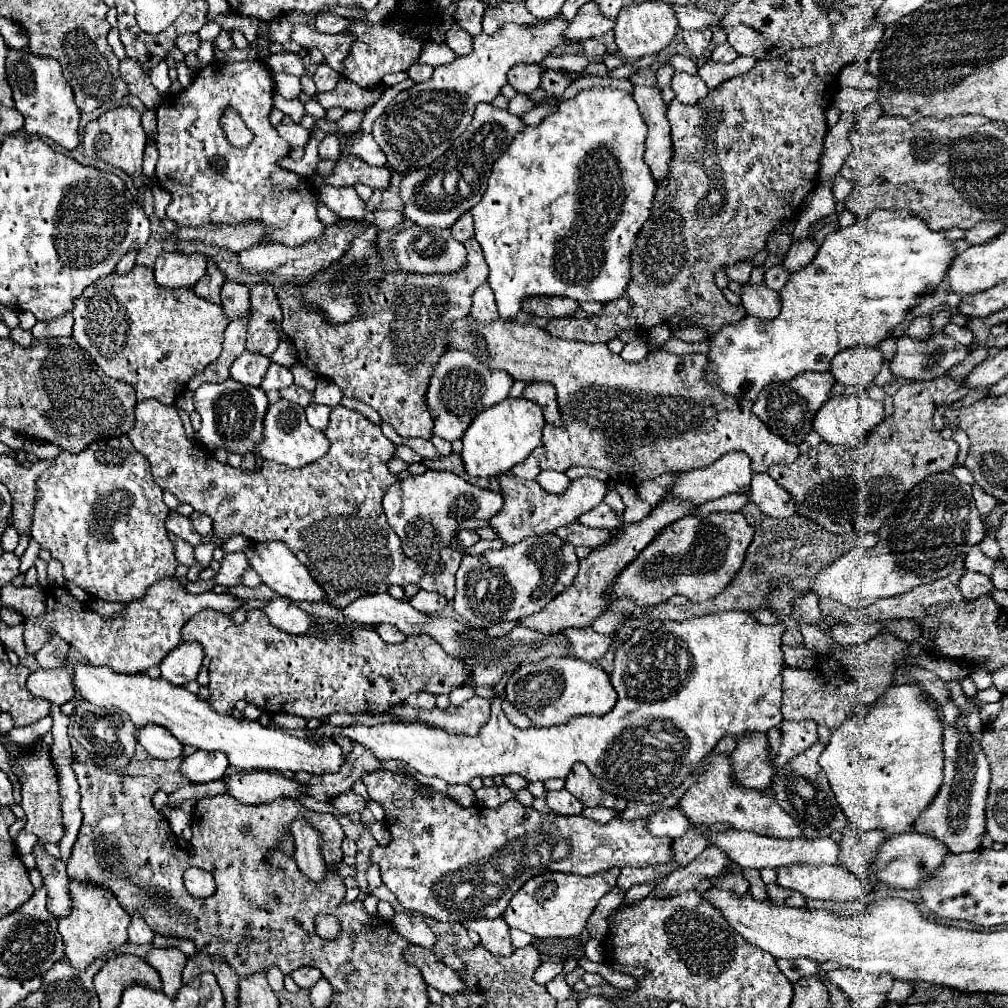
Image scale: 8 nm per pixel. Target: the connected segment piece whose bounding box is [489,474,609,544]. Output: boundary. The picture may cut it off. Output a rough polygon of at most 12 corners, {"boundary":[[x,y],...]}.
{"boundary":[[511,474],[489,526],[505,544],[573,524],[601,504],[605,482],[583,476],[561,496]]}

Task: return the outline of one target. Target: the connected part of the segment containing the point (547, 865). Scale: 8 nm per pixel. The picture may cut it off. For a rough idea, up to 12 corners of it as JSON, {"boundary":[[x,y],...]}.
{"boundary":[[361,776],[403,908],[499,918],[533,876],[673,862],[645,820],[463,808]]}

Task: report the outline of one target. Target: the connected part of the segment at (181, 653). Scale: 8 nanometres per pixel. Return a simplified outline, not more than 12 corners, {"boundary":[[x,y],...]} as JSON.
{"boundary":[[183,642],[161,662],[161,678],[183,686],[197,678],[203,648]]}

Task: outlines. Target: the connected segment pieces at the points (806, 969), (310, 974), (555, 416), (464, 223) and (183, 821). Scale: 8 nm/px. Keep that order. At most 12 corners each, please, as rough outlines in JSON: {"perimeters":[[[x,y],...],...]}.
{"perimeters":[[[805,958],[779,960],[791,982],[817,976],[819,962]],[[311,966],[291,974],[297,986],[311,988],[321,980],[321,970]],[[527,384],[523,398],[541,406],[545,422],[563,426],[551,384]],[[465,212],[451,234],[465,242],[473,236],[473,216]],[[181,808],[171,812],[169,826],[175,836],[189,828],[191,816]]]}

